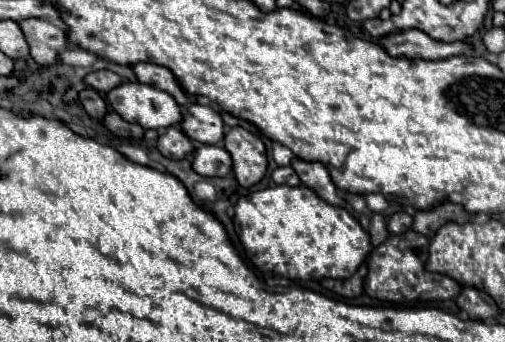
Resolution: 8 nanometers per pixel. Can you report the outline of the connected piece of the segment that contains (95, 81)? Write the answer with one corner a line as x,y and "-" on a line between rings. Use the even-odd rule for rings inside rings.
104,69
104,71
94,71
94,73
86,75
84,83
86,83
88,87
96,89
98,93
108,93
108,91
112,91
114,87
118,87
118,85
122,83
122,79
120,79
116,73

